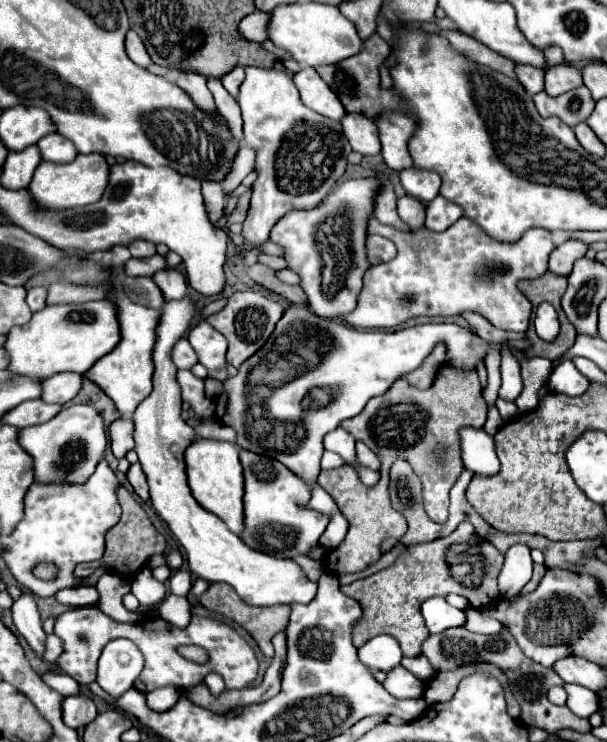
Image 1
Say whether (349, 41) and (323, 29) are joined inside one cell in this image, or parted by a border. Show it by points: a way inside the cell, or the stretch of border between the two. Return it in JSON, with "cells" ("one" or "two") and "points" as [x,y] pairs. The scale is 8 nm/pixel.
{"cells":"one","points":[[337,32]]}

